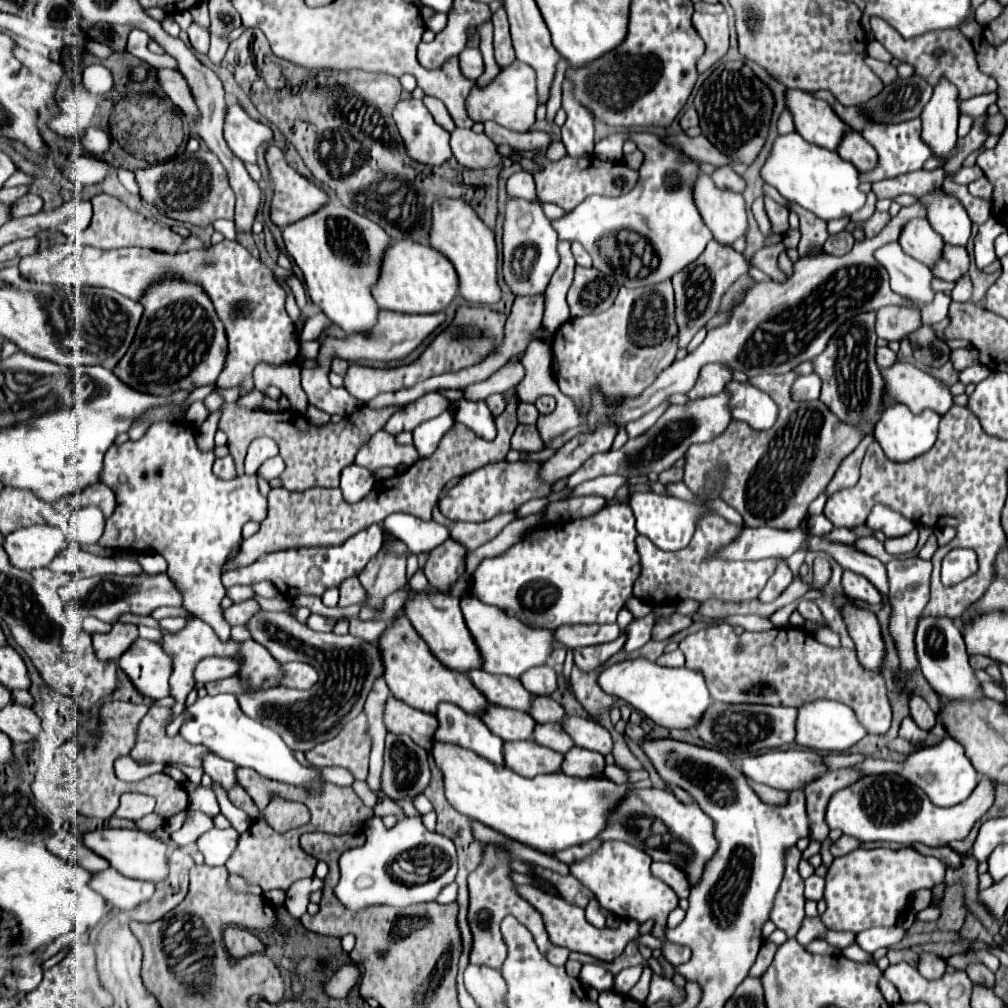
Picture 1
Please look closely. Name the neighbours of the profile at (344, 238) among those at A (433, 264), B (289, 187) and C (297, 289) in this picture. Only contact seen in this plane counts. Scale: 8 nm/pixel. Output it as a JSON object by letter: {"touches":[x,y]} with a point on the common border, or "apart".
{"A":{"touches":[379,276]},"B":{"touches":[306,216]},"C":{"touches":[306,292]}}

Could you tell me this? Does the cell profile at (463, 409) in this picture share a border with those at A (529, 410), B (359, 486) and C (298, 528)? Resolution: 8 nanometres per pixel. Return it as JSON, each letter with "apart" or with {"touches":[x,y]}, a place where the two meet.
{"A":"apart","B":"apart","C":{"touches":[477,434]}}

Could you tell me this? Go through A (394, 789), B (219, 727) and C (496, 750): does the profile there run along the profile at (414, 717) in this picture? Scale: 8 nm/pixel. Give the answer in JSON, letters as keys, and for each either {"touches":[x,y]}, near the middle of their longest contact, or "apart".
{"A":{"touches":[411,739]},"B":"apart","C":{"touches":[437,728]}}

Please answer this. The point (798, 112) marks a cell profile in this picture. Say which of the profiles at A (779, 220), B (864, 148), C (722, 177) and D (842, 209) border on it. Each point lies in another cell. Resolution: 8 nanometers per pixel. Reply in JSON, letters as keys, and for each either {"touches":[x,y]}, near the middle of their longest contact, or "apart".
{"A":"apart","B":{"touches":[842,139]},"C":"apart","D":{"touches":[814,143]}}

